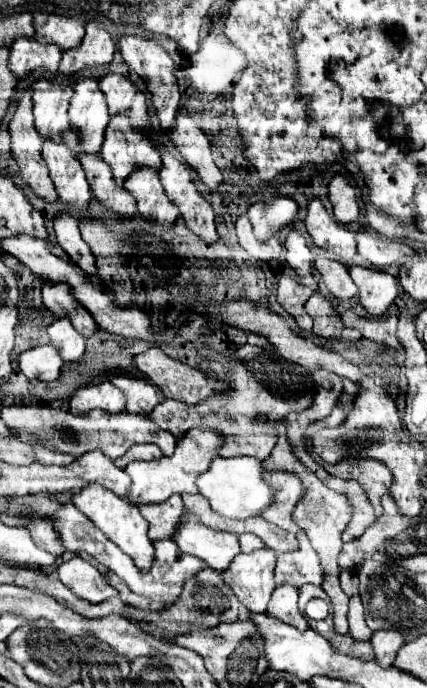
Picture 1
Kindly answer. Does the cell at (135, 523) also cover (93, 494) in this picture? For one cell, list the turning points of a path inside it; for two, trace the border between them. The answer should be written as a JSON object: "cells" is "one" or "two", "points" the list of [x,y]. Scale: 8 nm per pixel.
{"cells":"one","points":[[108,512]]}

